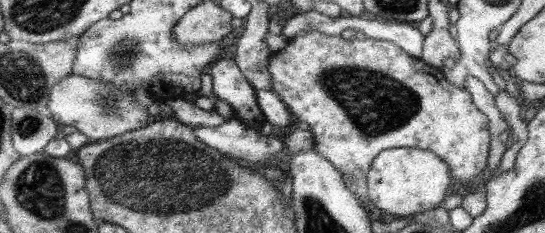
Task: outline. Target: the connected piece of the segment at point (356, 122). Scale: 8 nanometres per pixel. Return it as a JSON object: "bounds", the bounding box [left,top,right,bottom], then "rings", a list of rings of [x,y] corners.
{"bounds":[268,29,491,188],"rings":[[[306,29],[288,39],[288,43],[286,43],[284,49],[270,55],[270,59],[268,59],[268,72],[270,72],[270,78],[272,78],[272,91],[280,97],[280,100],[284,102],[288,111],[298,119],[298,122],[305,123],[309,127],[312,140],[314,140],[315,150],[318,150],[321,156],[325,156],[328,161],[332,162],[339,173],[346,176],[348,181],[350,179],[356,181],[364,178],[369,172],[371,162],[384,150],[404,147],[430,150],[433,154],[442,158],[442,161],[448,165],[451,177],[463,185],[466,184],[468,188],[482,186],[483,181],[488,176],[487,164],[491,146],[489,119],[482,111],[476,108],[472,102],[471,94],[466,89],[452,85],[444,77],[442,69],[437,69],[426,64],[422,59],[410,56],[404,49],[396,46],[393,42],[368,37],[363,40],[357,37],[354,39],[344,39],[342,35],[332,36],[320,32],[318,29]]]}

